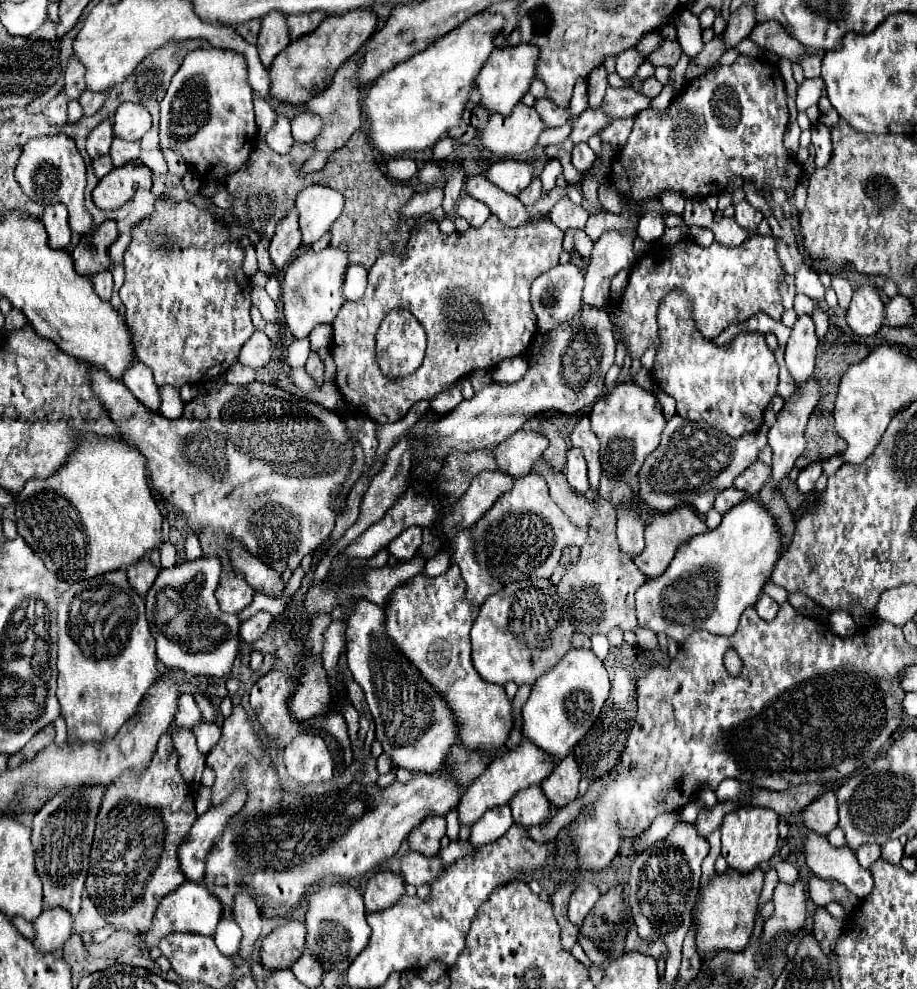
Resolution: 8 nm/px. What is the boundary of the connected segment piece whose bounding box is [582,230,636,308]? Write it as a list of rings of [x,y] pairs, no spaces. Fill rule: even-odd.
[[[606,230],[596,240],[590,264],[586,268],[586,284],[582,304],[588,308],[606,308],[610,304],[610,280],[616,272],[630,268],[636,260],[632,252],[632,240],[636,232],[620,234],[618,230]]]

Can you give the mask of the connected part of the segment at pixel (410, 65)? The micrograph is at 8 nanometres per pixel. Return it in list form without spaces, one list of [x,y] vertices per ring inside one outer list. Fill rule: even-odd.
[[[478,14],[462,22],[458,28],[442,36],[438,42],[430,44],[426,50],[410,56],[408,60],[396,64],[392,70],[384,72],[378,82],[372,84],[364,98],[364,112],[372,124],[372,140],[374,146],[388,156],[396,156],[402,152],[412,150],[426,150],[432,148],[442,134],[446,134],[452,126],[458,126],[468,104],[470,90],[476,84],[476,74],[482,70],[484,62],[494,50],[494,38],[504,30],[504,16],[502,14]]]

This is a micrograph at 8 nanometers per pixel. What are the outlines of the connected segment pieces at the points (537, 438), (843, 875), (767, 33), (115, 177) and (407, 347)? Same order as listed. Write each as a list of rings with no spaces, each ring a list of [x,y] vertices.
[[[518,430],[512,438],[504,440],[500,446],[494,446],[492,452],[498,470],[504,470],[504,474],[518,478],[518,476],[526,476],[532,470],[532,466],[540,460],[546,446],[548,446],[548,438],[544,438],[542,434]]]
[[[804,832],[804,856],[808,868],[824,880],[842,882],[854,896],[866,898],[872,892],[872,874],[864,870],[848,846],[832,846],[824,834]]]
[[[776,20],[758,22],[748,38],[754,40],[760,48],[778,54],[780,58],[788,58],[792,62],[800,62],[806,56],[806,48],[800,42],[796,42],[796,38],[788,36],[784,26],[780,26],[780,22]]]
[[[132,160],[120,168],[114,168],[104,178],[100,178],[98,186],[92,192],[92,200],[102,210],[116,210],[124,206],[138,188],[150,190],[152,172],[140,160]]]
[[[408,310],[388,312],[388,316],[382,320],[382,326],[376,336],[376,352],[378,352],[378,364],[380,364],[382,372],[390,378],[412,374],[422,364],[424,350],[426,350],[426,334],[424,334],[420,322]]]

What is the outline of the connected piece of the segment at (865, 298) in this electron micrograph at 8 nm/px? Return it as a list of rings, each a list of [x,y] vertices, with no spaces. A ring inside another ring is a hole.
[[[864,284],[854,292],[852,304],[846,312],[846,322],[850,330],[858,336],[874,336],[882,326],[884,302],[878,296],[878,288]]]

